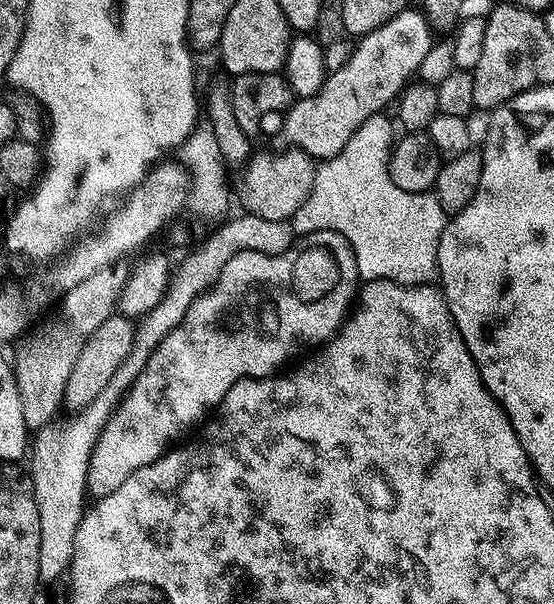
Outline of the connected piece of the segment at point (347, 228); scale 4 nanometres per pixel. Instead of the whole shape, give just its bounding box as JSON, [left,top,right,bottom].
[292,114,448,286]

